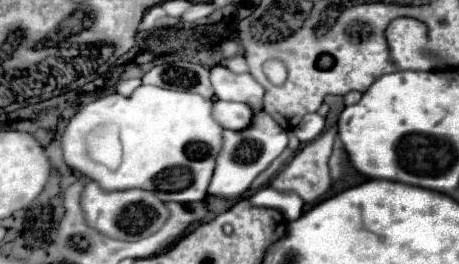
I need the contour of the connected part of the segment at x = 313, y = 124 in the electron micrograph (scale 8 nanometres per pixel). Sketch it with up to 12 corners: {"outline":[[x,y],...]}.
{"outline":[[309,113],[293,129],[301,143],[313,141],[323,129],[325,119]]}

